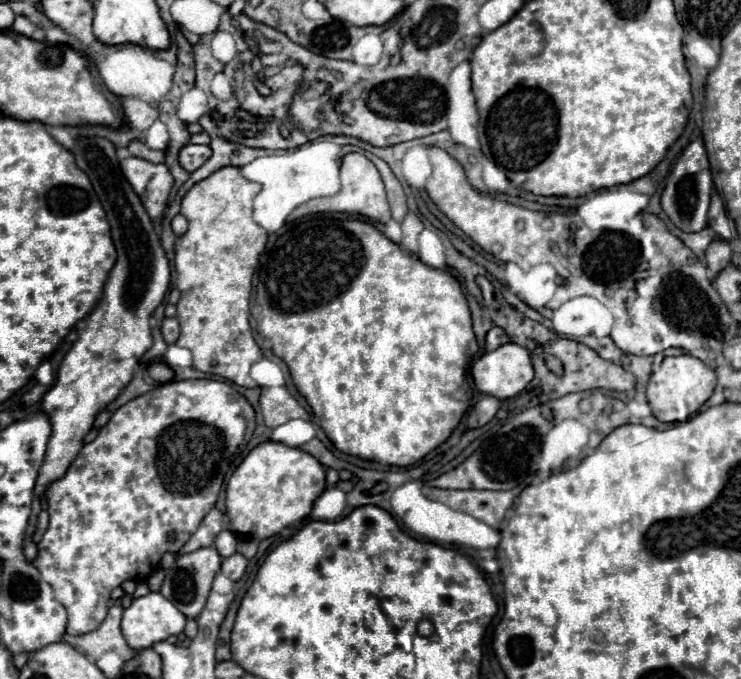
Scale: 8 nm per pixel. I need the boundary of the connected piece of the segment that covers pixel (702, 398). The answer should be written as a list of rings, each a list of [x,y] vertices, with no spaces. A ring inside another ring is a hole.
[[[682,354],[676,358],[664,358],[660,368],[650,376],[646,386],[646,398],[652,408],[652,414],[660,422],[684,422],[712,396],[716,388],[716,374],[702,360]]]

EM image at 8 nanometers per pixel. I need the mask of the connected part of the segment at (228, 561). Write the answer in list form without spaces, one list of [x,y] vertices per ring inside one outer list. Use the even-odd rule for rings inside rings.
[[[232,554],[228,558],[222,558],[222,574],[230,580],[240,580],[246,570],[246,558],[242,554]]]

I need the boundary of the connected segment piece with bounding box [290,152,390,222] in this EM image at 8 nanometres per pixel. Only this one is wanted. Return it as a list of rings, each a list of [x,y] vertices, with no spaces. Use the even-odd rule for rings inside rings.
[[[344,154],[342,164],[340,164],[340,192],[334,196],[324,196],[316,200],[308,200],[308,204],[302,204],[296,208],[296,212],[290,214],[290,220],[296,220],[306,214],[316,214],[316,212],[348,212],[348,214],[360,214],[370,220],[378,222],[388,222],[390,220],[390,208],[384,192],[384,184],[380,180],[380,174],[376,172],[376,166],[364,156],[364,154]]]

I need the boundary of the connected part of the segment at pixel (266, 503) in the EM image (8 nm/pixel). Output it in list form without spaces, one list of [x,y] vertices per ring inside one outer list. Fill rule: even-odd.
[[[262,442],[234,470],[226,488],[226,508],[230,528],[238,534],[250,534],[258,540],[278,534],[282,528],[306,518],[314,500],[326,488],[322,464],[300,448],[288,448],[280,442]]]

